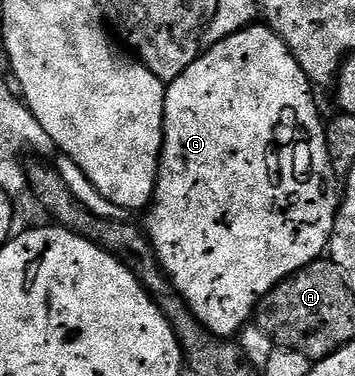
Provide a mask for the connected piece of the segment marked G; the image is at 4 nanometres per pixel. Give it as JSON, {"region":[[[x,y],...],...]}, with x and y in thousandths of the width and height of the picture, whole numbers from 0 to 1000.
{"region":[[[724,59],[673,80],[614,117],[592,117],[569,136],[504,207],[493,207],[465,237],[465,364],[454,380],[454,428],[442,444],[442,492],[431,529],[414,556],[406,614],[431,654],[431,673],[454,713],[476,734],[501,787],[513,787],[527,814],[597,894],[614,899],[665,896],[665,883],[690,859],[715,848],[724,806],[780,755],[794,755],[811,734],[828,734],[848,713],[862,713],[879,691],[901,691],[918,678],[927,636],[944,601],[955,551],[955,479],[938,465],[927,439],[915,338],[893,266],[882,258],[885,226],[870,221],[865,197],[831,165],[820,133],[744,61]]]}

